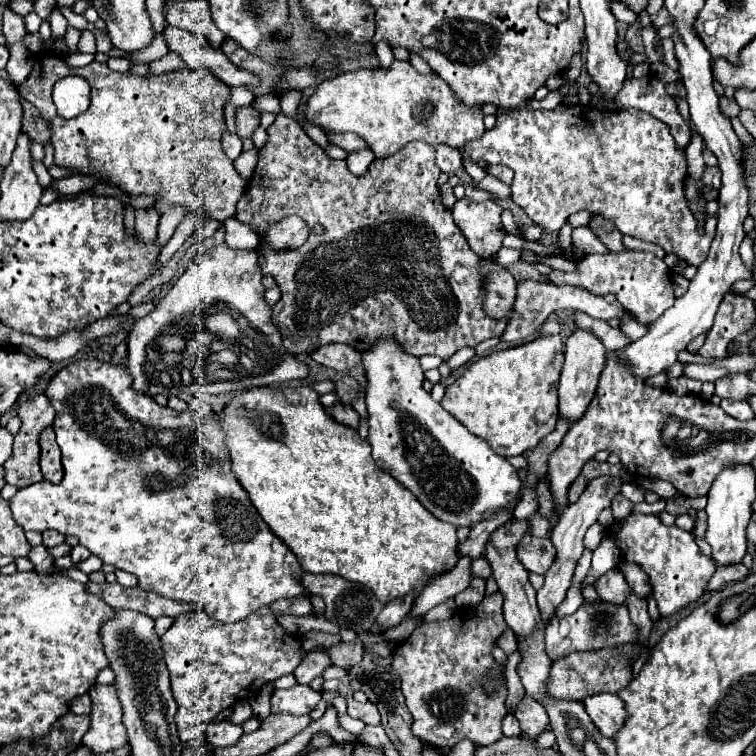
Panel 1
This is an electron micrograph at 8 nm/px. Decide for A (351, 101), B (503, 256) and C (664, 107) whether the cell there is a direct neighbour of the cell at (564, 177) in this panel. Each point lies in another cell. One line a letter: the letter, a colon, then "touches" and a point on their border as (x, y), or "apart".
A: touches (470, 142)
B: apart
C: touches (659, 119)

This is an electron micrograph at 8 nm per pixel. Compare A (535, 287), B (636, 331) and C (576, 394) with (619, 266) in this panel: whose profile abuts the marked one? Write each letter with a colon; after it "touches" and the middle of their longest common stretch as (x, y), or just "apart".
A: touches (576, 285)
B: touches (637, 319)
C: apart

